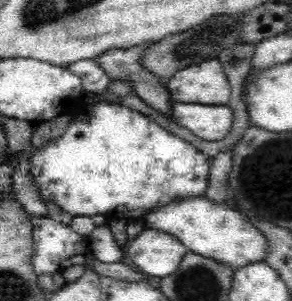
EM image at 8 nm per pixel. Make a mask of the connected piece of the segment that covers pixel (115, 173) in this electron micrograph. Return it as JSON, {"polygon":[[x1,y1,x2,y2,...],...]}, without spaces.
{"polygon":[[93,103,91,107,85,107,85,119,83,121,75,121,75,125,67,127,65,133,59,137,59,139,53,139,49,143,45,143,43,147,35,149,33,147,33,157,31,157,31,173,35,177,35,183,39,187,39,199,43,197,45,201,53,201,55,205,59,205,63,211,67,211,69,215,73,217,93,217,93,215,105,215,107,219,127,219,127,221,133,221,133,219,143,219,145,213,151,211,151,207,157,207,157,205,165,205,169,203,171,199,175,197,185,197,185,195,205,195,207,189,209,189,209,177,211,177,211,167,207,163,207,159,211,157,205,157,205,153,201,153,193,143,173,135,171,131,167,131,165,127,161,127,159,123,155,123,153,119,149,119,147,115,139,113,139,111,133,111,131,107,123,107,123,105,109,105,109,103]]}

